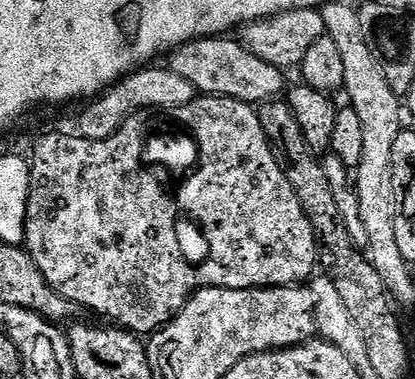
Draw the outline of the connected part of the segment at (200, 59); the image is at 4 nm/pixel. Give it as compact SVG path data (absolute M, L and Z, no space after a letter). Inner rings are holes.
M211 37L193 39L179 47L169 56L168 66L190 81L195 92L202 95L219 95L236 101L244 101L251 105L261 105L277 100L278 95L287 86L283 68L268 65L268 61L260 61L247 47L234 37ZM286 83L286 84L285 84Z

